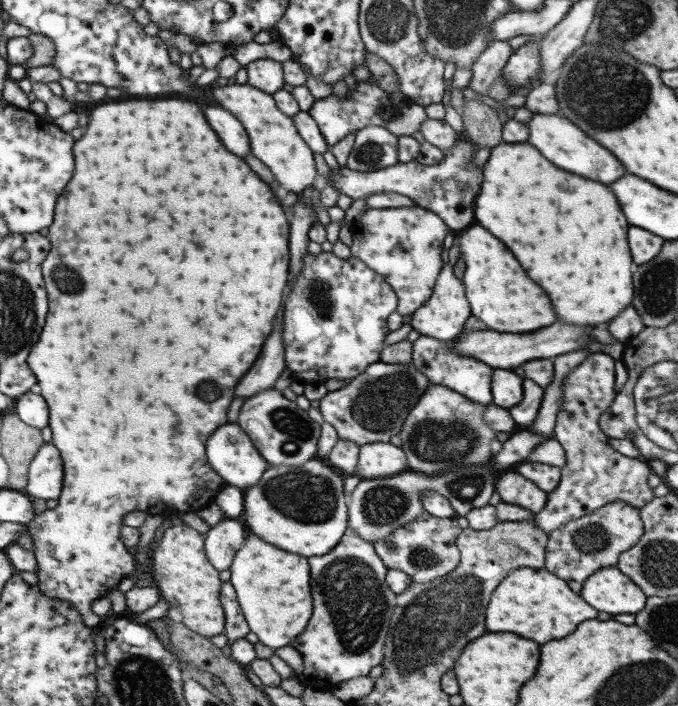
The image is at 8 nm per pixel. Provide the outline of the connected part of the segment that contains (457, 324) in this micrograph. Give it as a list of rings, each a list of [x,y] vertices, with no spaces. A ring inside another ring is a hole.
[[[445,260],[440,274],[438,275],[435,287],[431,297],[418,310],[412,314],[413,329],[421,335],[450,340],[461,333],[464,322],[470,316],[470,304],[466,300],[466,289],[461,278],[458,278],[454,272],[453,266]]]

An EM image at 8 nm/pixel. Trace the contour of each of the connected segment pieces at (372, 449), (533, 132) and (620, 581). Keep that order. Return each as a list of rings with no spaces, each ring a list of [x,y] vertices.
[[[374,442],[360,447],[358,466],[354,476],[358,477],[358,474],[360,474],[362,479],[380,479],[398,475],[406,470],[409,470],[409,466],[402,448],[398,448],[398,446],[394,446],[391,443]]]
[[[534,113],[527,125],[530,129],[530,140],[528,142],[532,146],[536,146],[550,162],[554,162],[562,170],[570,170],[572,174],[586,176],[590,180],[598,180],[598,182],[604,182],[604,184],[612,184],[626,174],[624,166],[618,162],[618,158],[614,158],[614,154],[610,154],[604,146],[600,146],[598,142],[588,138],[568,118],[562,118],[558,114]]]
[[[617,566],[594,571],[582,586],[582,598],[598,612],[636,614],[645,607],[647,596]]]

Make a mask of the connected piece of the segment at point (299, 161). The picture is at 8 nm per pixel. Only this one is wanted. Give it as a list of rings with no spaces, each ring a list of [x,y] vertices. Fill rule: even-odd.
[[[234,83],[215,86],[212,89],[212,96],[222,108],[232,112],[244,124],[250,136],[252,154],[274,172],[274,178],[282,184],[285,192],[294,192],[299,195],[307,186],[318,184],[319,177],[316,173],[312,150],[298,134],[293,117],[284,114],[276,106],[273,95],[254,88],[248,83]]]

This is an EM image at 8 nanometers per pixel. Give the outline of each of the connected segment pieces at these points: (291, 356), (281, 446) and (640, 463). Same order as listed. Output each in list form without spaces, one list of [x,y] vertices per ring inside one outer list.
[[[320,252],[318,255],[306,253],[304,256],[304,266],[302,266],[302,274],[298,274],[294,278],[292,290],[286,298],[284,304],[284,332],[282,332],[282,340],[284,340],[286,368],[290,370],[292,378],[305,383],[324,383],[330,378],[336,380],[353,379],[357,374],[364,372],[367,366],[374,364],[380,360],[382,349],[385,347],[386,334],[390,332],[387,325],[388,317],[397,310],[397,296],[394,289],[385,281],[385,278],[374,272],[369,266],[366,266],[359,258],[350,255],[348,258],[338,258],[333,252]]]
[[[274,387],[246,400],[241,410],[242,414],[238,414],[238,424],[242,426],[242,431],[250,436],[254,447],[268,464],[302,466],[317,457],[321,425],[310,418],[308,411],[300,409],[296,401],[286,399]]]
[[[591,353],[576,370],[565,376],[563,407],[556,416],[553,438],[564,448],[566,464],[561,468],[558,487],[547,494],[545,507],[533,516],[536,526],[547,536],[567,522],[586,516],[609,502],[624,501],[640,510],[655,497],[648,485],[652,471],[649,462],[616,452],[608,445],[608,437],[599,426],[599,419],[616,396],[614,361],[609,354]]]

